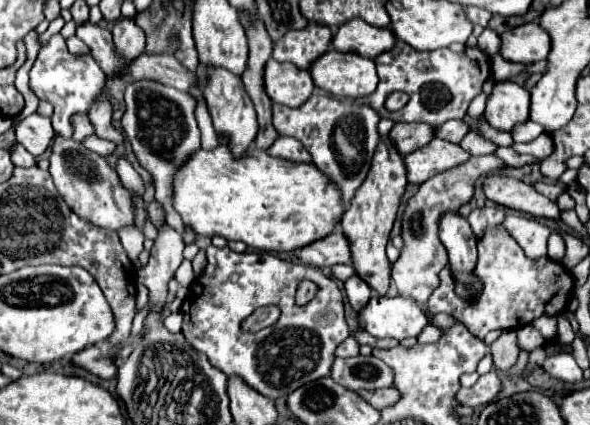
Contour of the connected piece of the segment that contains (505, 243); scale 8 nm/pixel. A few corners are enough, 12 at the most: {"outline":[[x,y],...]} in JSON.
{"outline":[[505,229],[479,241],[483,287],[457,297],[445,267],[427,305],[483,339],[559,315],[573,277],[529,261]]}

